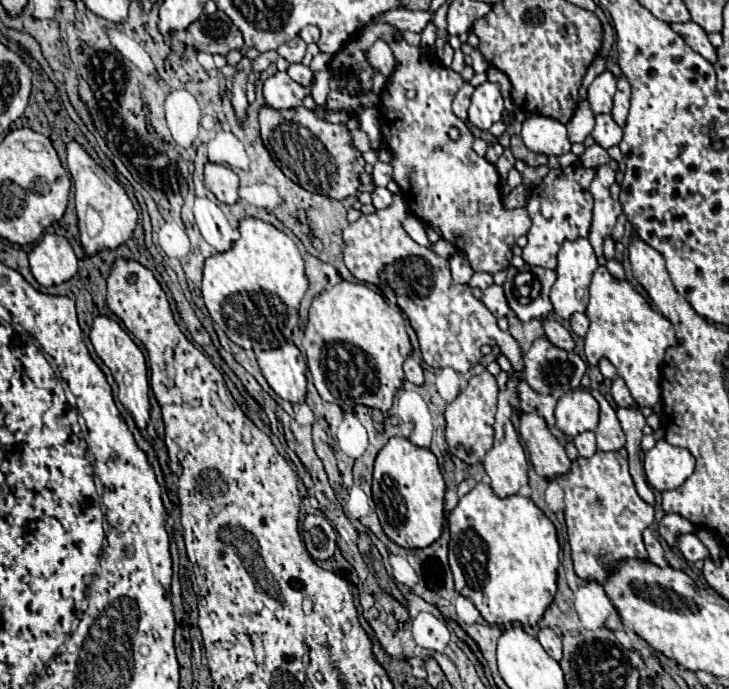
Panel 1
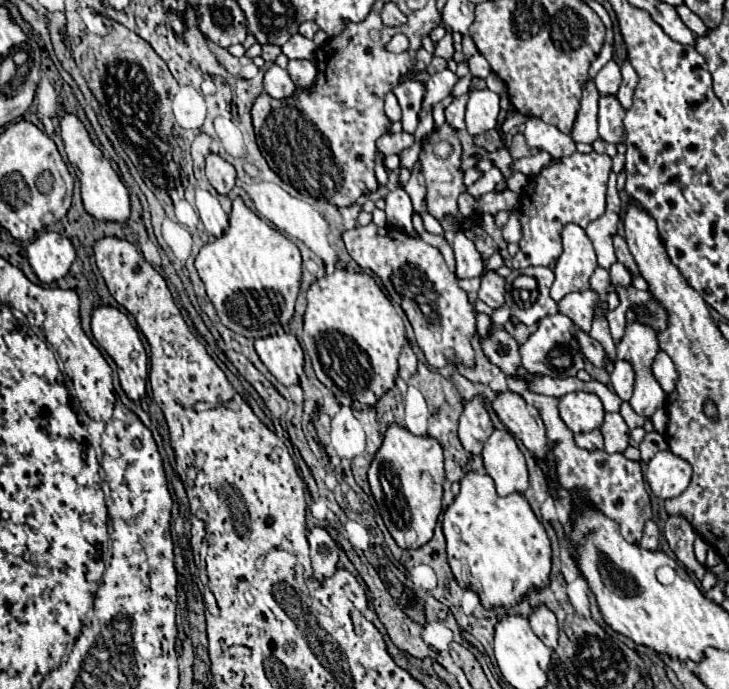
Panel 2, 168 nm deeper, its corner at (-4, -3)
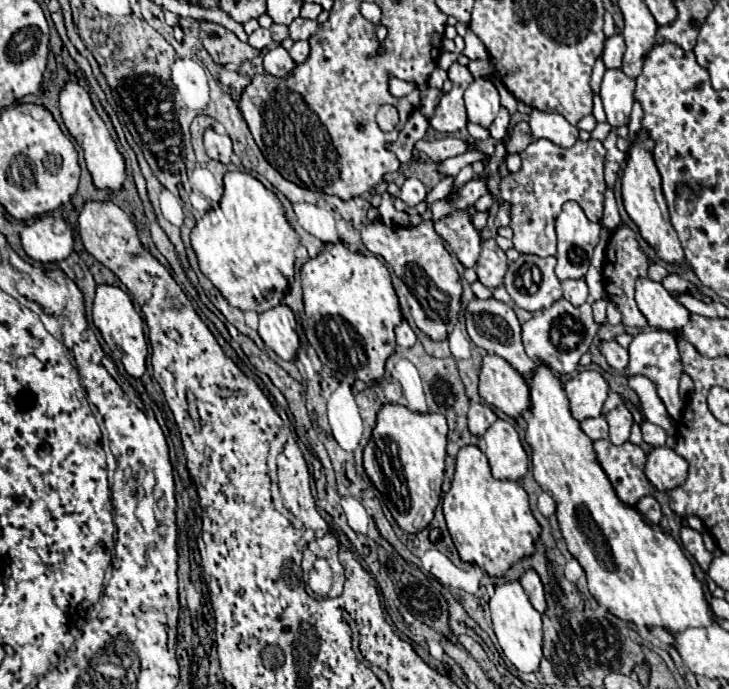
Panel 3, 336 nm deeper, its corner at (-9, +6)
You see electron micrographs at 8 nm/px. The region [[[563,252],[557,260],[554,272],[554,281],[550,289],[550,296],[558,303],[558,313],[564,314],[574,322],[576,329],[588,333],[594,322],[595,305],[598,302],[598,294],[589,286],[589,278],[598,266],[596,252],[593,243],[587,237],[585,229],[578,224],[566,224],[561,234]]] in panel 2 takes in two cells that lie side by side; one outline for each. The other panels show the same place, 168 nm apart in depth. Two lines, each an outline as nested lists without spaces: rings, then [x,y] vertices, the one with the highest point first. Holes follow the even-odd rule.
[[[566,224],[561,234],[563,252],[557,260],[550,296],[559,303],[567,294],[589,290],[589,278],[598,266],[593,243],[578,224]]]
[[[589,287],[589,290],[571,292],[558,303],[558,313],[564,314],[574,322],[576,329],[588,333],[594,322],[595,305],[598,294]]]

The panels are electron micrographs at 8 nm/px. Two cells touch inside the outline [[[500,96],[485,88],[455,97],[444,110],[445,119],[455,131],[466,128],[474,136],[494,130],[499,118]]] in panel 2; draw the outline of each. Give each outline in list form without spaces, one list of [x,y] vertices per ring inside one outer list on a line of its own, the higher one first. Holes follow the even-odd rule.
[[[485,88],[469,93],[467,101],[465,122],[466,129],[474,136],[494,130],[499,118],[500,96]]]
[[[469,93],[455,97],[450,106],[444,110],[446,121],[449,122],[453,128],[455,128],[455,131],[466,128],[465,114],[468,99]]]

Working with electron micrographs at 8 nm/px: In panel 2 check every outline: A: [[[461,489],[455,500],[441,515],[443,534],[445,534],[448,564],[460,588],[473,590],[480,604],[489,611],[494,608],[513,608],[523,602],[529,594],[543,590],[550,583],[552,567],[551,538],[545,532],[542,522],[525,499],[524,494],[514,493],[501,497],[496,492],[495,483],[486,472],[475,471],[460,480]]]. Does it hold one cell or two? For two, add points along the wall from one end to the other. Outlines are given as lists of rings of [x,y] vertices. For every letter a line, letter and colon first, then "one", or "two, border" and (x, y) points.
A: one

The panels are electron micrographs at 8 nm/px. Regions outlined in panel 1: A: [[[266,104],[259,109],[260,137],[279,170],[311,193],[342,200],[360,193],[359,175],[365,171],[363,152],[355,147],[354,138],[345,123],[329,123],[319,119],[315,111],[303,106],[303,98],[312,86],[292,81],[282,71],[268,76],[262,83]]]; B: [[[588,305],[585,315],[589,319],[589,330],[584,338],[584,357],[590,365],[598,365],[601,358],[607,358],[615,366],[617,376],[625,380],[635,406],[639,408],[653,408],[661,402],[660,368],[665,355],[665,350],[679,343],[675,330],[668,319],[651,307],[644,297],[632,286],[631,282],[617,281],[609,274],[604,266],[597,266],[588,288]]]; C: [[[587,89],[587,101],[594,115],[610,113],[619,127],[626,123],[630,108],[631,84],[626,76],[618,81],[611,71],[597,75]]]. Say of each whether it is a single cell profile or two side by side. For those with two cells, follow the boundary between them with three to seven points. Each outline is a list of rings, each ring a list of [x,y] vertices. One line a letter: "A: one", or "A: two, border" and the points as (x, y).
A: two, border (265, 104), (282, 109), (302, 106)
B: one
C: two, border (617, 81), (615, 84), (617, 90), (612, 97), (610, 112)

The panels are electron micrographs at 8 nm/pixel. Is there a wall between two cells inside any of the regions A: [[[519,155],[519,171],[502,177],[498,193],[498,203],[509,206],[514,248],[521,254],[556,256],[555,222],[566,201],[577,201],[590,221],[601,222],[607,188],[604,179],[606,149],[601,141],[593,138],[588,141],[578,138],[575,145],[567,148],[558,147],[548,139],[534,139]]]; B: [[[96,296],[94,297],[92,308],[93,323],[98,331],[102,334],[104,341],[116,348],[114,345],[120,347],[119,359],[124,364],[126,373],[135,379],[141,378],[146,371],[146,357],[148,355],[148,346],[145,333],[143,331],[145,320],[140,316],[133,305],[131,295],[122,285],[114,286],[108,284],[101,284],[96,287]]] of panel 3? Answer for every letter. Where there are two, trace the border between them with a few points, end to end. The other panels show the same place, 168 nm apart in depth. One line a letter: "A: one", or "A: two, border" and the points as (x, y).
A: one
B: one

